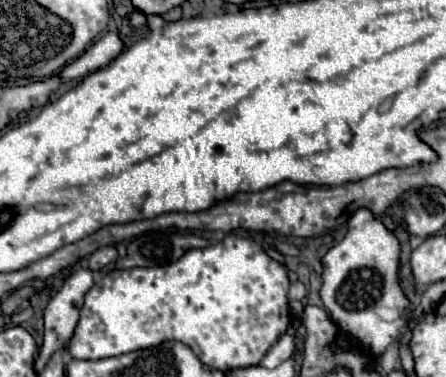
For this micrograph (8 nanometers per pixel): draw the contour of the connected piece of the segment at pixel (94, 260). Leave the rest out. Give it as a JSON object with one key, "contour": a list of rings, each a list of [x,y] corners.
{"contour":[[[103,246],[89,256],[89,270],[99,272],[101,268],[113,264],[117,260],[117,250],[113,246]]]}

